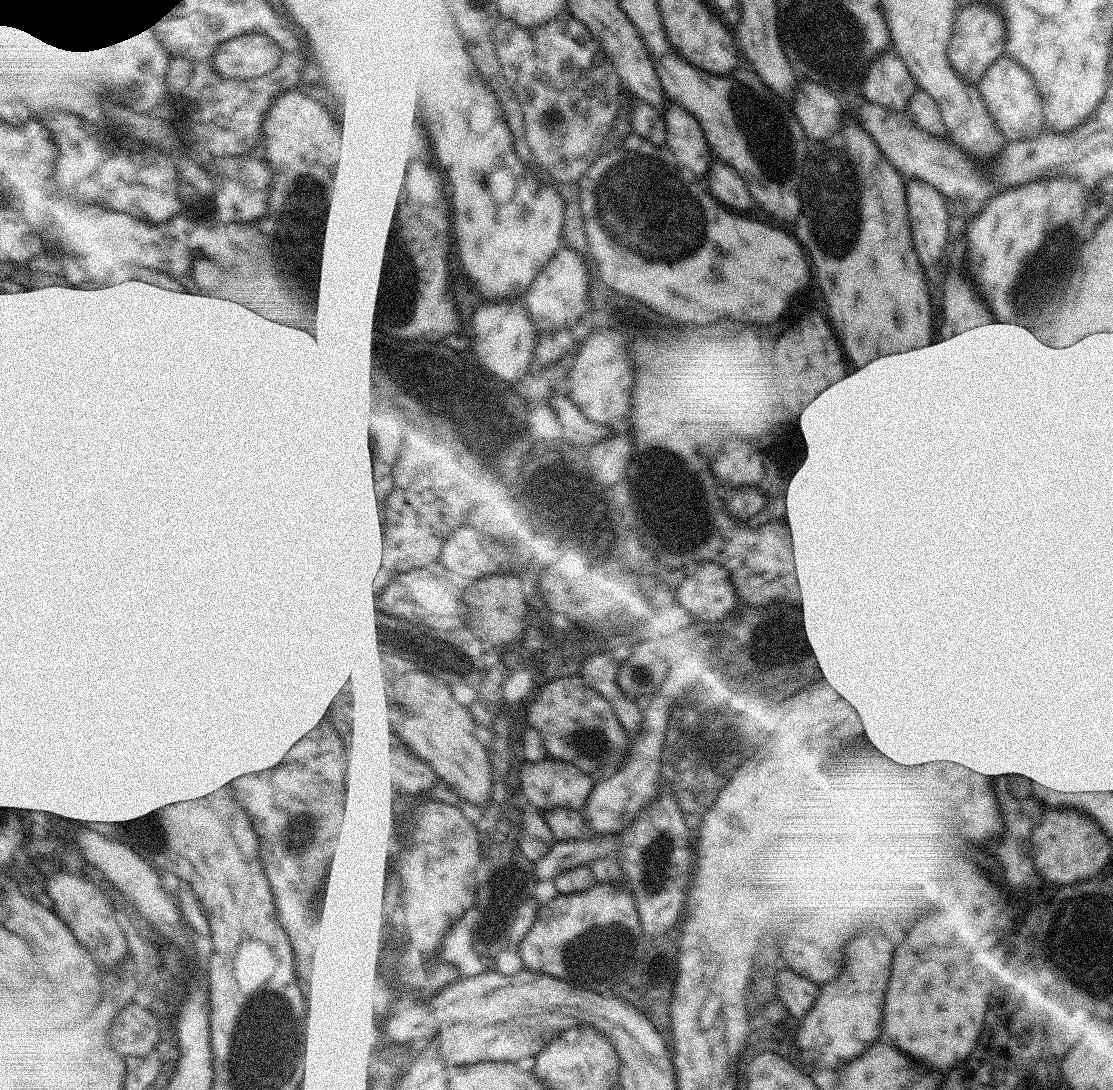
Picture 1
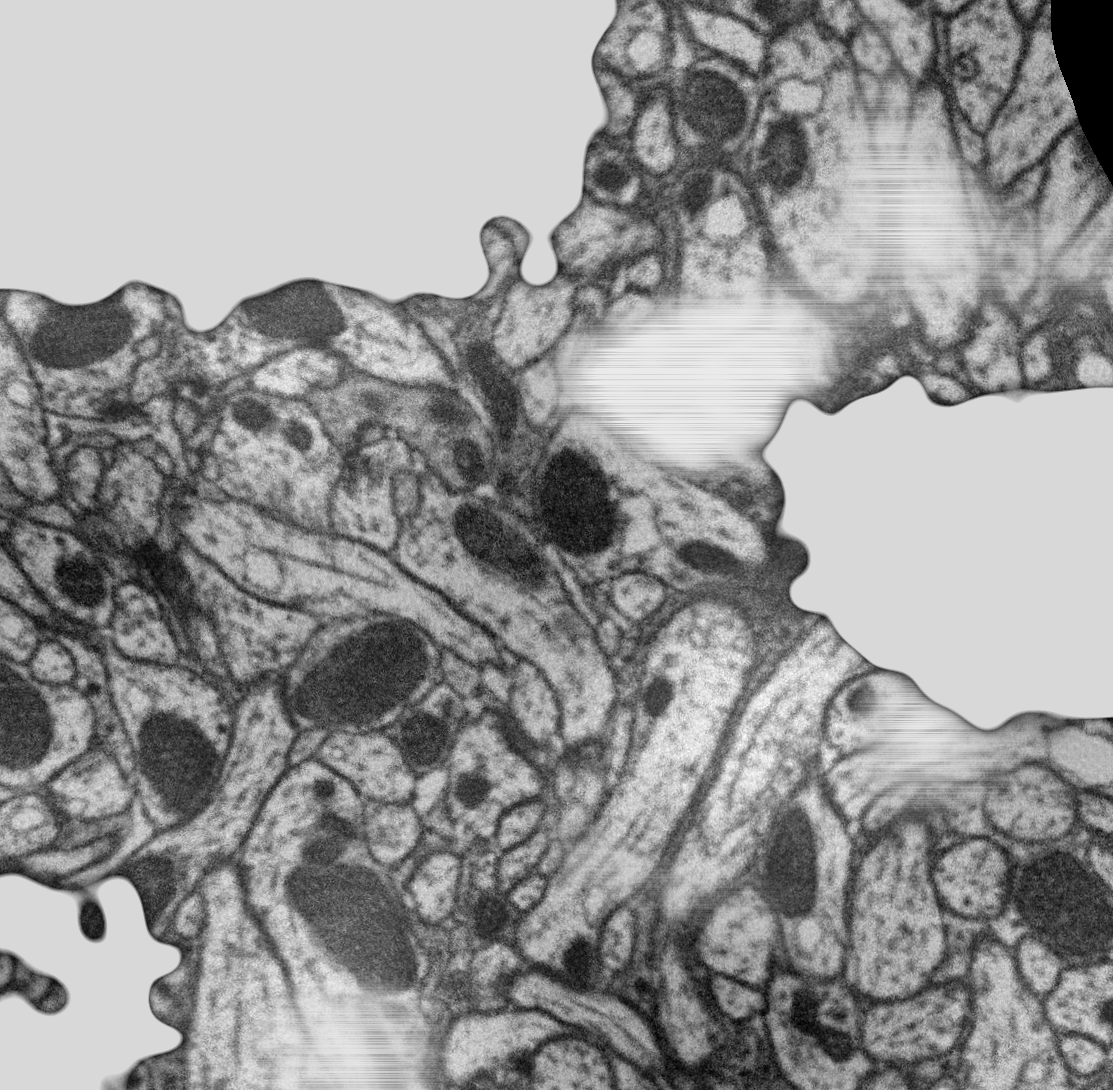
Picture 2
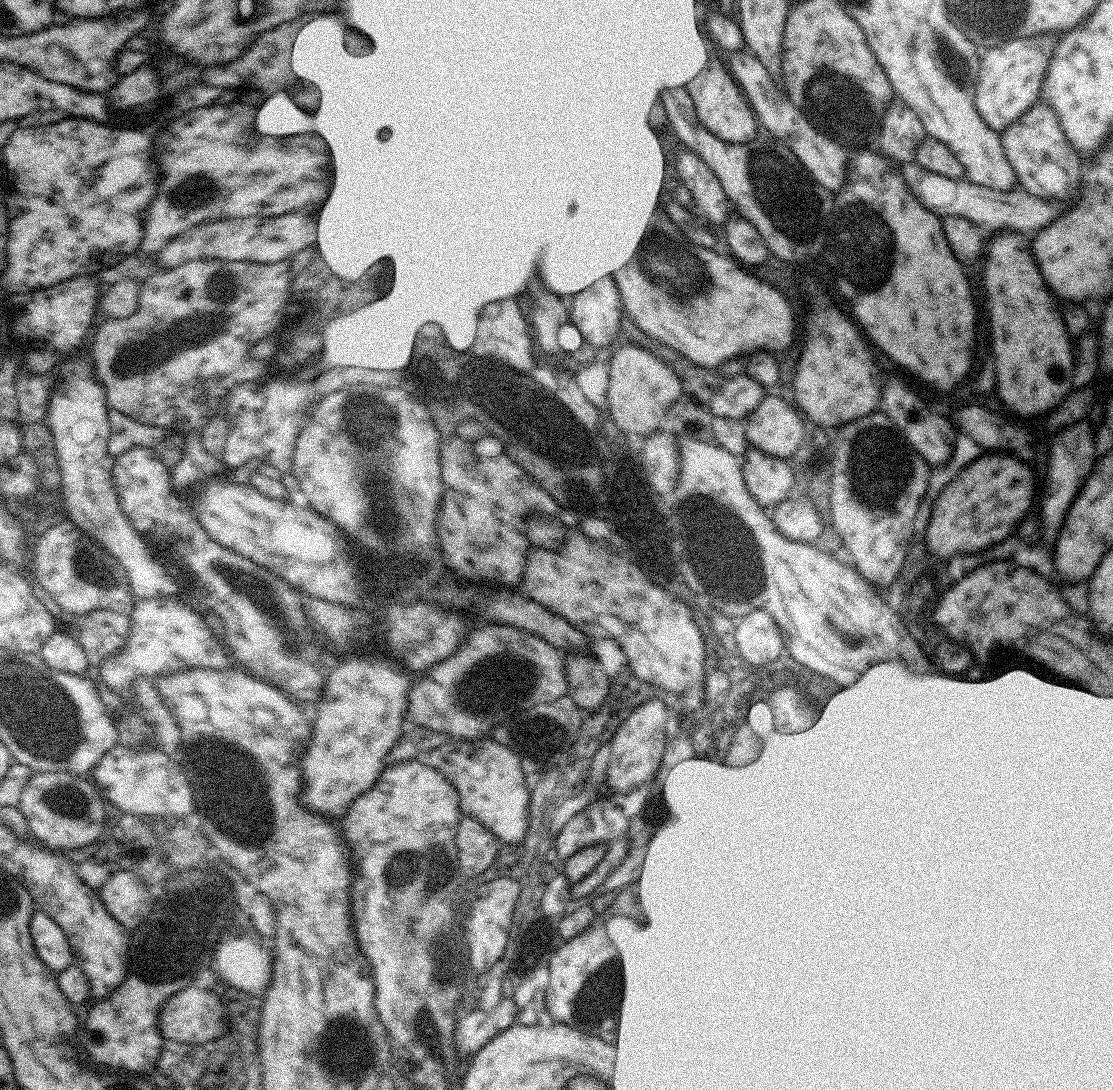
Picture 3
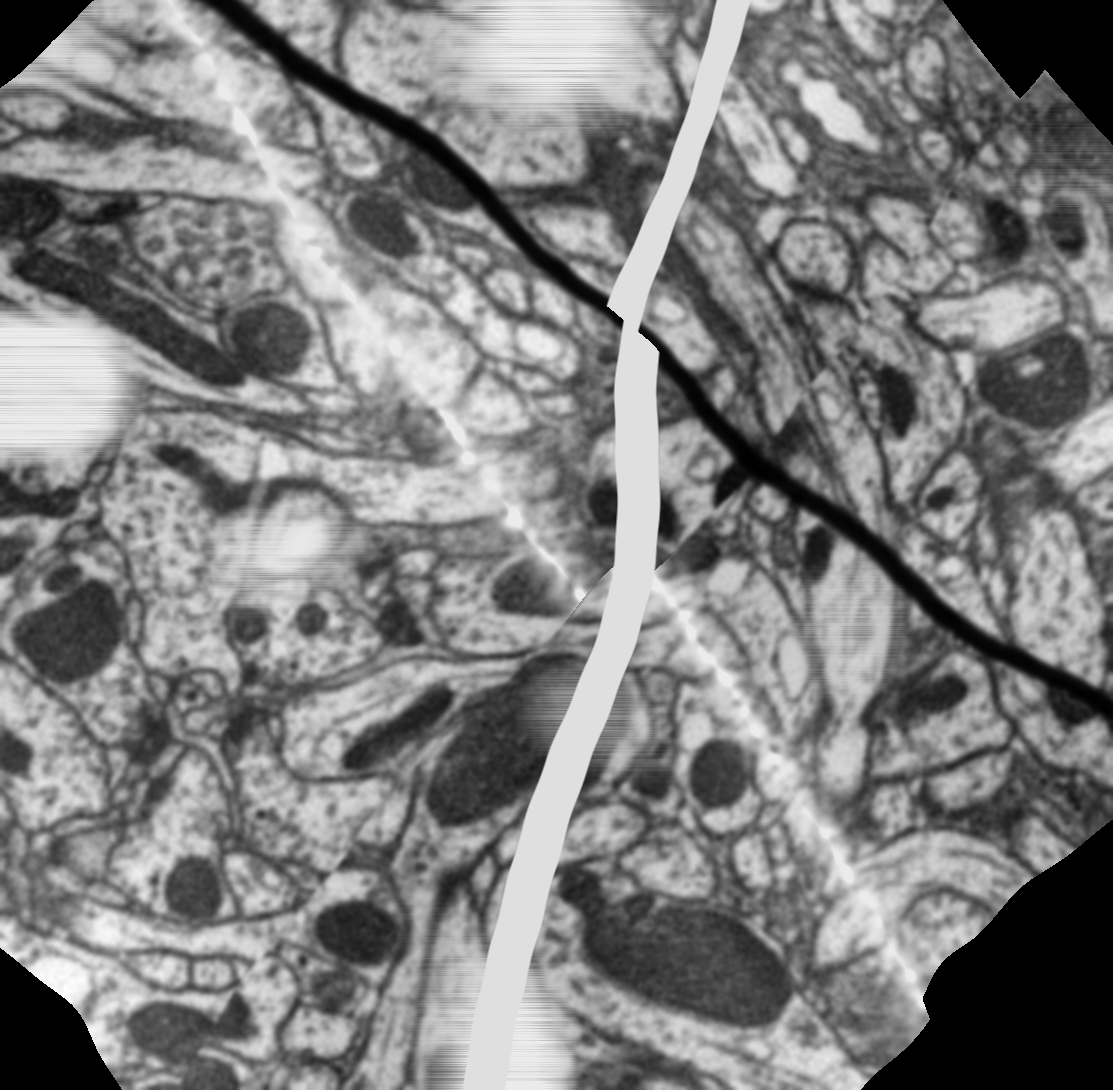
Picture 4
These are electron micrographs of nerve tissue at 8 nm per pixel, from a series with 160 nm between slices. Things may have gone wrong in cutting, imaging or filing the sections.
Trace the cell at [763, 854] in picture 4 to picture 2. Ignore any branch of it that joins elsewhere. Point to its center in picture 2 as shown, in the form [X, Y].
[434, 887]

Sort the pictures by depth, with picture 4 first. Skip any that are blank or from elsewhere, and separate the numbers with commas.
4, 2, 3, 1

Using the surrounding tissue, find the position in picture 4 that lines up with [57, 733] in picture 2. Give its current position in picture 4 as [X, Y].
[272, 1001]

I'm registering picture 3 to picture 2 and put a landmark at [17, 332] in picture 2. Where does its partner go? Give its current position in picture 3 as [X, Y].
[112, 338]

